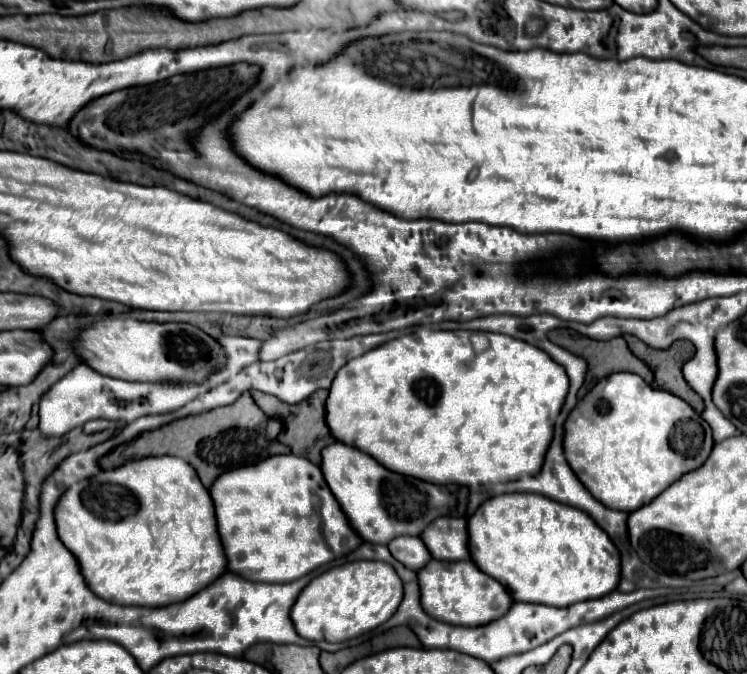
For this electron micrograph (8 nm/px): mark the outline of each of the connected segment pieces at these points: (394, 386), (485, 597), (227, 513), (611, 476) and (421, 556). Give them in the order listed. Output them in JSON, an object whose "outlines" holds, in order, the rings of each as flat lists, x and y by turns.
{"outlines":[[[418,330,414,334,406,334,396,340,390,340,374,350,364,352,364,356,350,360,336,374,328,400,326,400,326,424,330,428,330,434,342,444,356,446,362,452,368,452,378,464,384,464,384,468,388,468,390,472,400,472,402,476,416,476,418,480,428,480,430,484,480,486,488,482,508,482,520,476,540,472,540,464,544,462,544,452,548,450,550,440,552,440,554,420,558,418,566,392,568,392,568,376,564,368,560,368,556,362,552,362,550,356,546,356,546,352,540,352,540,348,528,342,522,342,516,338,512,340,510,336,504,336,504,334,486,334,488,348,476,354,472,350,472,336,474,332,468,332,468,330,456,330,456,332]],[[430,560,420,572,416,572,416,576,418,576,420,602,424,612,448,624,482,626,502,618,514,602,500,582,480,572,470,560,462,560,462,562]],[[282,454,282,456,270,456,258,464,252,464,252,466,242,466,242,468,234,468,234,470,228,470,224,474,220,474,214,484,208,488,210,496,212,496,212,502,216,506,216,524,218,524,218,534,220,534,220,542,222,542,222,548,224,548,224,554,226,554,226,560,228,560,228,570,238,574,238,576,244,576,246,580,254,580,254,582,292,582,292,580,298,580,302,576,306,576,308,572,312,572,314,568,322,566,322,564,328,564,330,560,334,558,340,558,348,552,352,552,354,548,358,548,362,544,362,540,358,538,358,534,350,528,346,516,342,514,336,498,332,496,330,488,324,484,324,476,320,472,320,468,316,464,312,464,310,460,302,458,302,456,294,456,294,454]],[[616,372,602,378,570,412,564,422,564,454,586,490,606,508,632,512,652,502,682,474,696,470,710,456,714,446,708,424,682,398,650,388,640,376]],[[398,536,396,540,392,540,392,544,388,544,388,550,398,562,414,572,430,560,428,550,418,536]]]}

